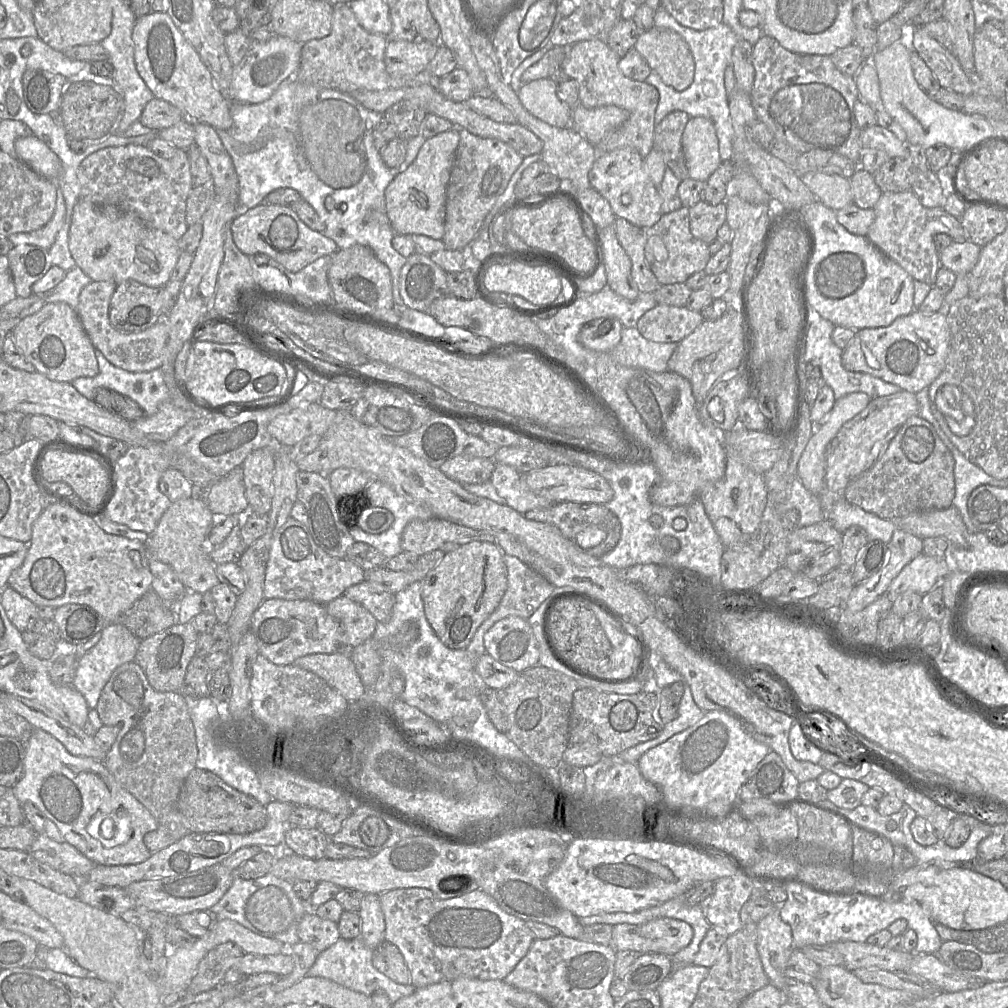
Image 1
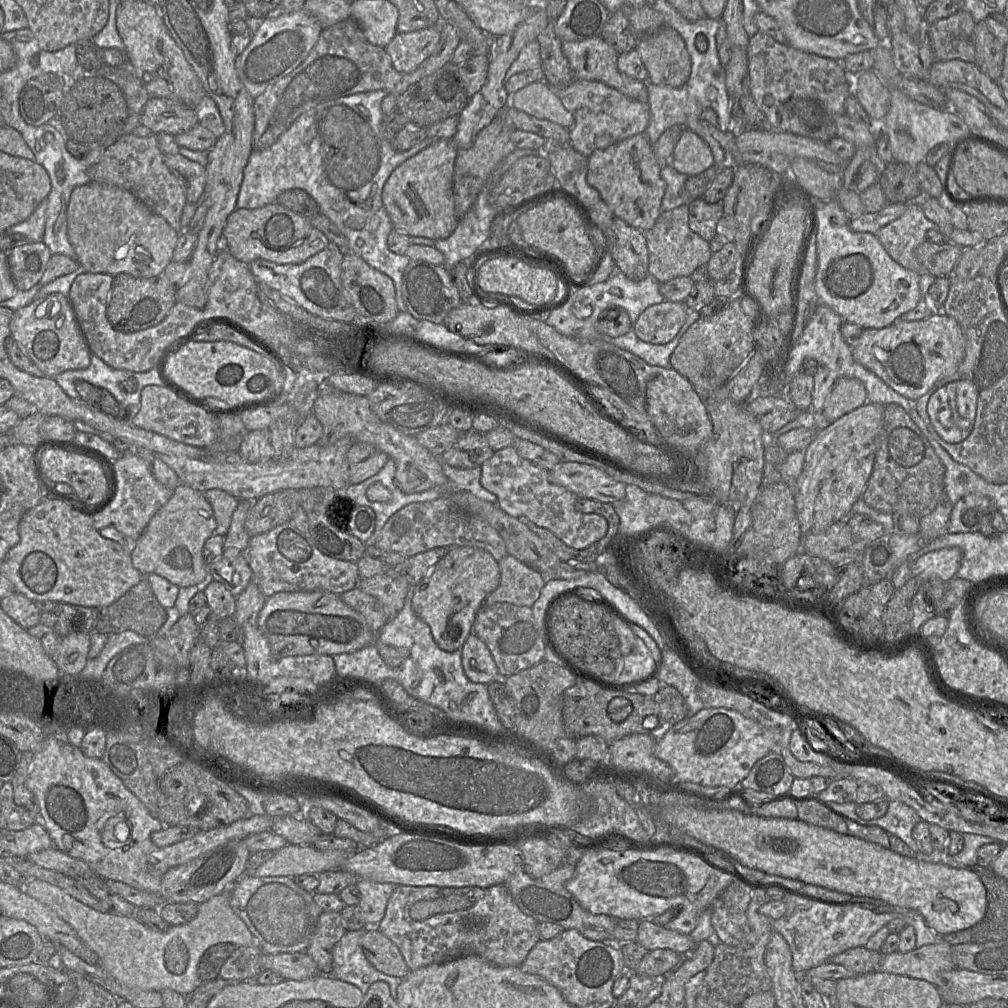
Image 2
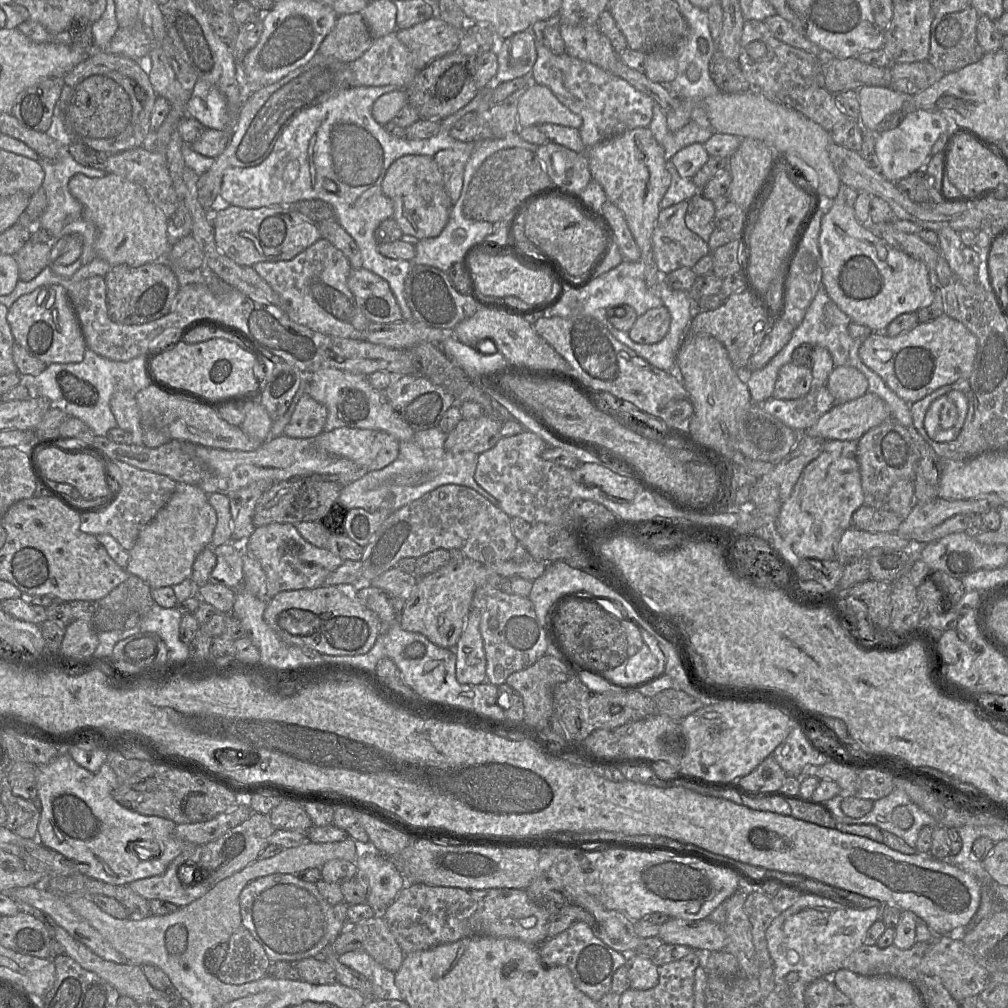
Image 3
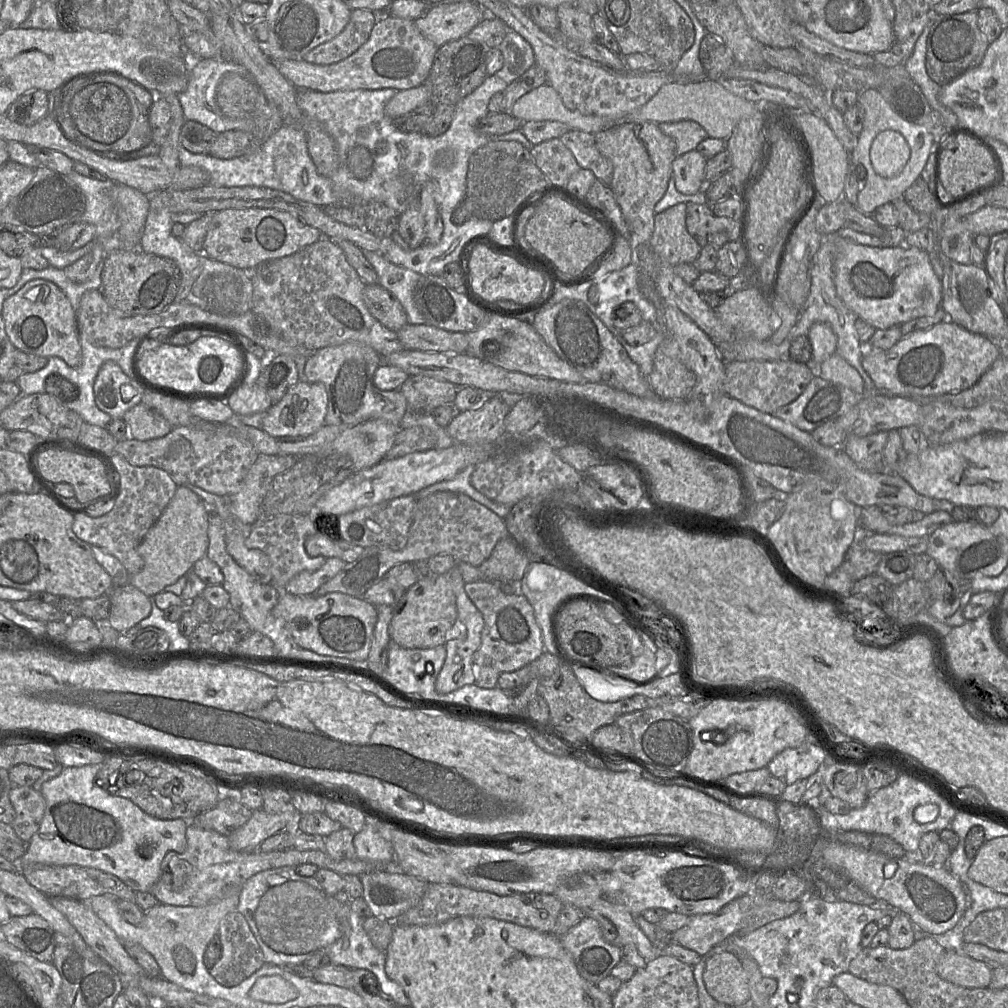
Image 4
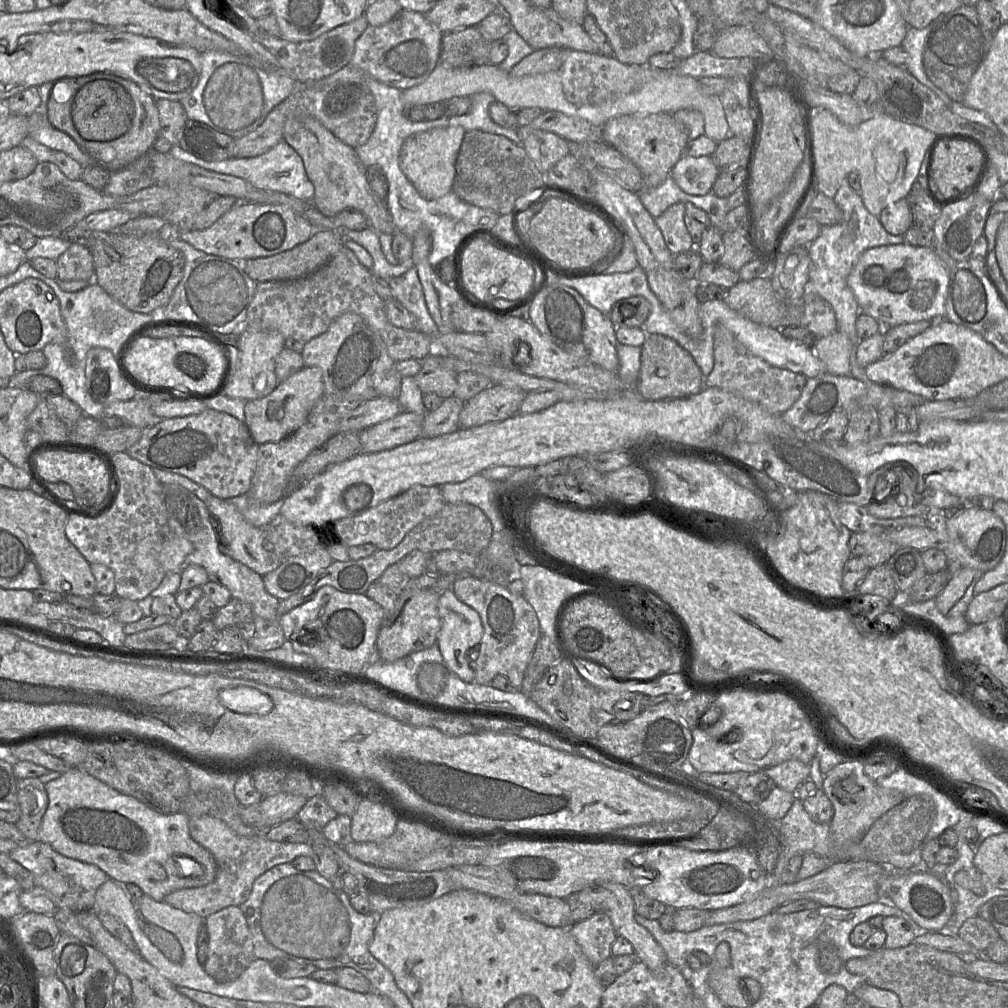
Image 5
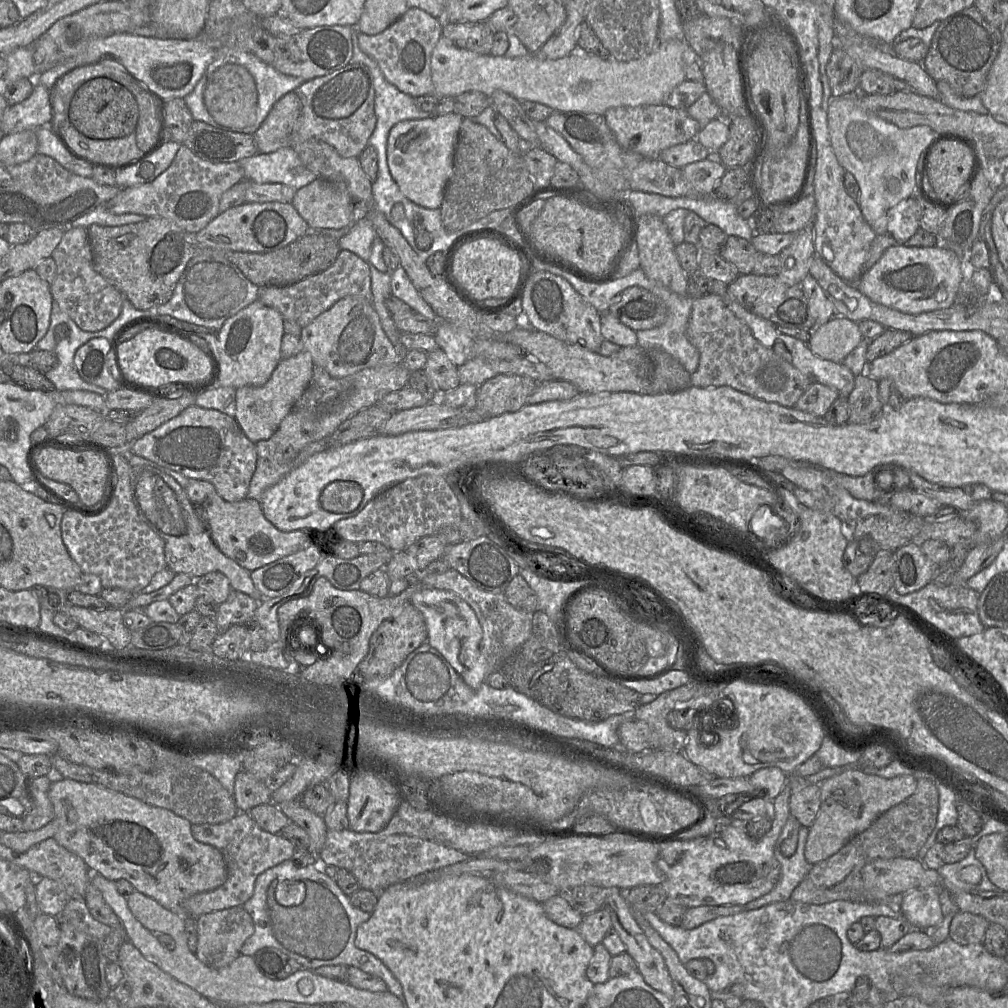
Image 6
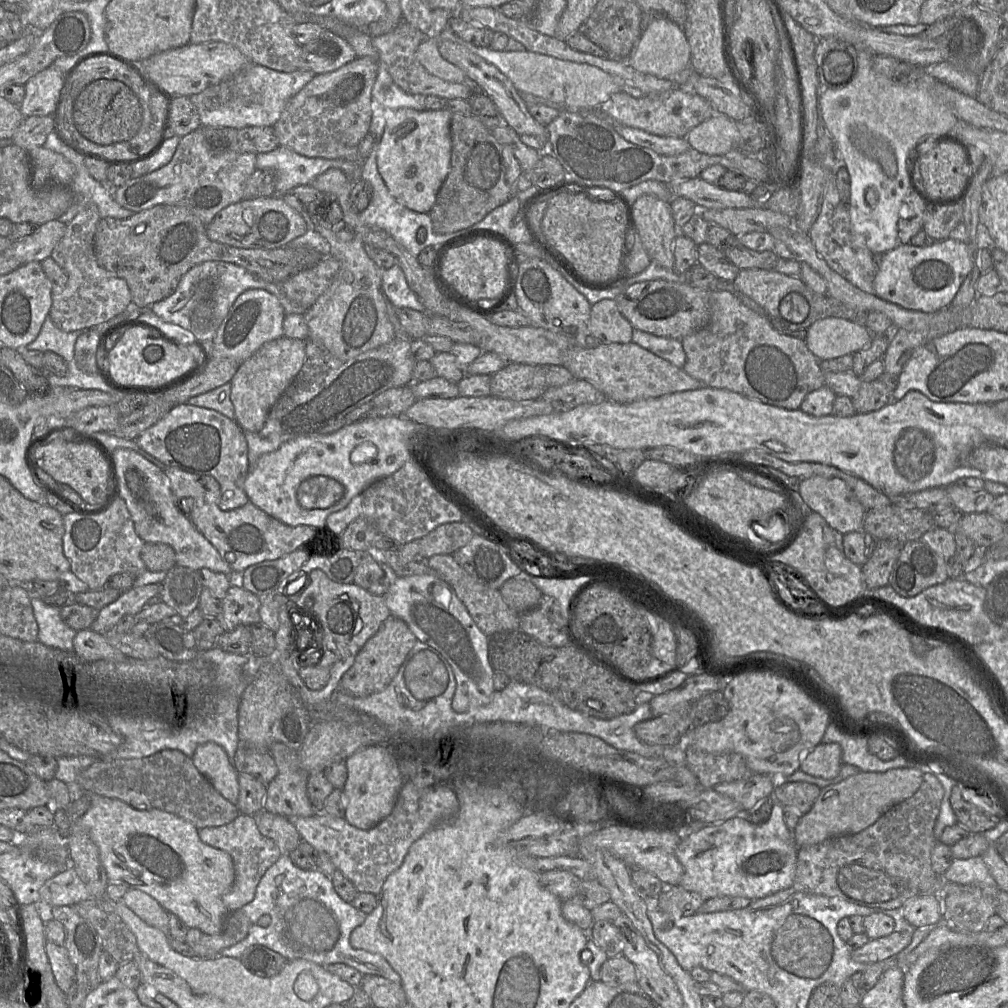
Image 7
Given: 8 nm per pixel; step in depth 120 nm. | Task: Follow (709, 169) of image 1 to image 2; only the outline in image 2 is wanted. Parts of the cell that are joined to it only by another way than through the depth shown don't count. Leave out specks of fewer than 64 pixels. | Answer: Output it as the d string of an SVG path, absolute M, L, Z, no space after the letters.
M683 129L677 140L670 164L686 176L700 174L715 164L708 144L690 129Z

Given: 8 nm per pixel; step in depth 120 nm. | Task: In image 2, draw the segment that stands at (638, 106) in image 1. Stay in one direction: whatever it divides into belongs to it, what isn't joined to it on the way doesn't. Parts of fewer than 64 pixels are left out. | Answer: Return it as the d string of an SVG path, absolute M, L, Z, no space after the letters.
M601 36L581 41L563 40L562 52L575 79L602 82L632 100L648 103L647 83L619 71L617 67L619 54Z

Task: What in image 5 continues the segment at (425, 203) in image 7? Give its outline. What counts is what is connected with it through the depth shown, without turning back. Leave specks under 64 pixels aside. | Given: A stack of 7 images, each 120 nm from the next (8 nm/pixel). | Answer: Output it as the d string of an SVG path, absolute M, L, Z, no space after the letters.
M461 126L438 127L414 134L403 143L400 168L423 198L434 200L452 191L455 164L465 132Z

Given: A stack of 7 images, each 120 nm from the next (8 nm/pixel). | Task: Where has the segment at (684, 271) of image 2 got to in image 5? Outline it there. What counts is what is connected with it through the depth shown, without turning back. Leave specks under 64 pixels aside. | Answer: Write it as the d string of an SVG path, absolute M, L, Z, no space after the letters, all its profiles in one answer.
M676 203L655 219L664 242L673 256L695 249L691 236L685 226L685 211L685 203Z

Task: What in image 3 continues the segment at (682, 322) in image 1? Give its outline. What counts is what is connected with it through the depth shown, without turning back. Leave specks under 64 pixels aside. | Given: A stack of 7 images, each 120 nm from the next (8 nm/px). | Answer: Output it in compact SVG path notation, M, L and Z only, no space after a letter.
M665 306L652 308L638 316L628 335L639 344L655 344L666 336L670 322L671 316Z

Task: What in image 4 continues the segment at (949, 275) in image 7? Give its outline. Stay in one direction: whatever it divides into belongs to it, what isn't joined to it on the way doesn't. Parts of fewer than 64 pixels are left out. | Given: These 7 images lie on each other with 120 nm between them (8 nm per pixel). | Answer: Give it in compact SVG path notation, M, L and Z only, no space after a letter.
M836 234L830 236L834 237L835 244L833 279L837 295L858 318L876 330L901 326L913 319L931 316L941 307L942 283L933 270L927 252L905 244L897 247L870 247L857 244Z

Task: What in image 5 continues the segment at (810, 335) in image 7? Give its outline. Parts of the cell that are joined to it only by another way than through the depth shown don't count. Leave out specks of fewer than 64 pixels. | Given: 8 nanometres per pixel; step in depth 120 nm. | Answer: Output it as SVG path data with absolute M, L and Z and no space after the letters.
M836 332L815 340L816 356L824 363L827 373L838 376L850 375L850 354L853 342L842 332Z

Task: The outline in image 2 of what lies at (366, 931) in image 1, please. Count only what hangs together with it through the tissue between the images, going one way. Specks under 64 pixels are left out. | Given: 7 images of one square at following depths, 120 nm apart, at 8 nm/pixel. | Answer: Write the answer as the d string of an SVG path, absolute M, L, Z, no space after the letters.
M358 879L356 885L360 891L359 908L366 927L378 928L396 886L391 883L380 883L367 879Z

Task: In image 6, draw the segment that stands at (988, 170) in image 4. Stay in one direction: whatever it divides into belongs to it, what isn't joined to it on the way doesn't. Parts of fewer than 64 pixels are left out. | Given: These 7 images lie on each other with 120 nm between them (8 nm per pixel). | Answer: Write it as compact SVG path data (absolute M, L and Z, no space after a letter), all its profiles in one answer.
M944 139L930 153L925 172L939 199L951 200L976 165L973 148L959 140Z

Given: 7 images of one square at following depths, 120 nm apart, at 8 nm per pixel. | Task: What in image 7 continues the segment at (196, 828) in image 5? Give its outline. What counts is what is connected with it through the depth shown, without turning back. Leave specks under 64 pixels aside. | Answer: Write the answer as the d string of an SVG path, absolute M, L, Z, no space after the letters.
M240 813L228 824L198 829L198 835L202 842L228 852L233 859L235 880L231 889L222 897L229 911L241 909L254 899L261 878L282 855L279 847L260 833L254 815Z

